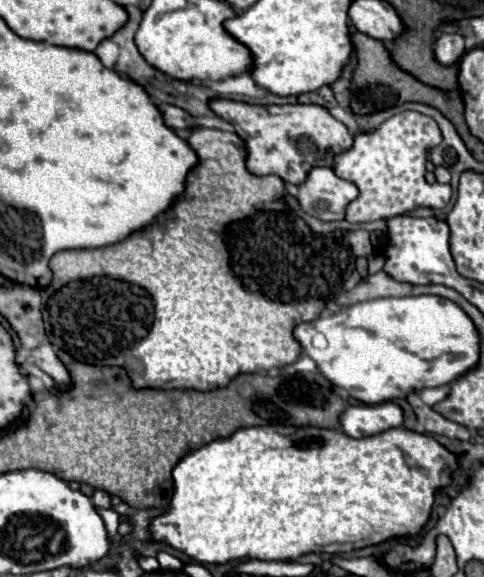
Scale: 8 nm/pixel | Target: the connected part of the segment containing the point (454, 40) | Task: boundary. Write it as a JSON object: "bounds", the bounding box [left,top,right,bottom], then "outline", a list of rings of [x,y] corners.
{"bounds":[434,36,464,66],"outline":[[[438,36],[434,42],[434,58],[442,66],[452,66],[464,54],[464,36]]]}

